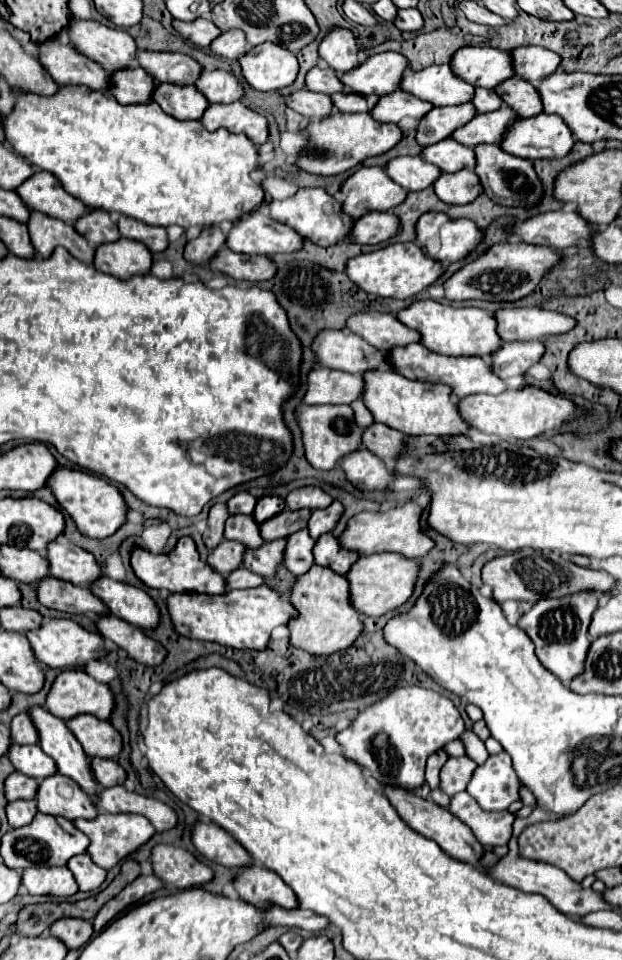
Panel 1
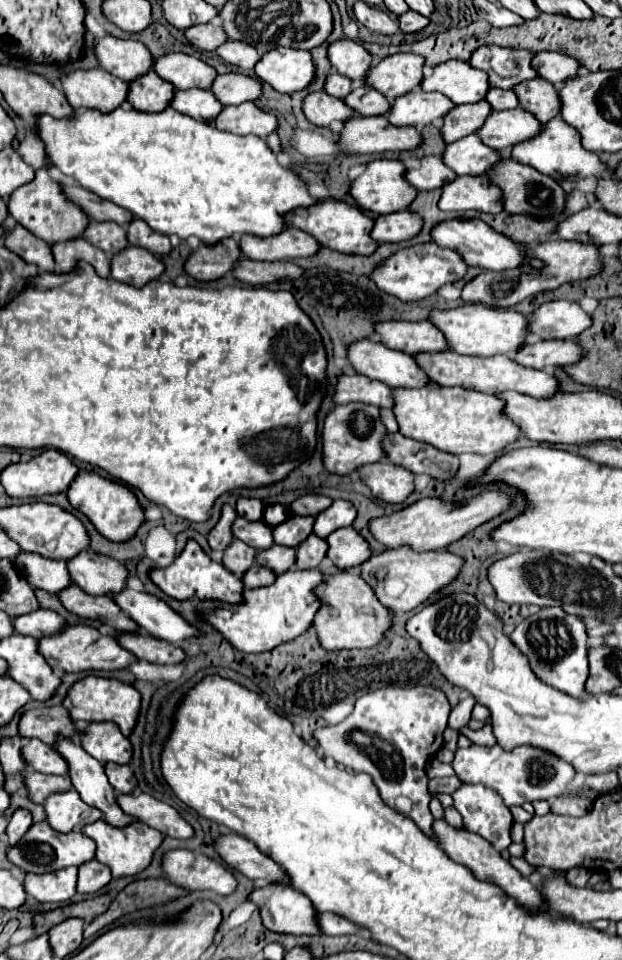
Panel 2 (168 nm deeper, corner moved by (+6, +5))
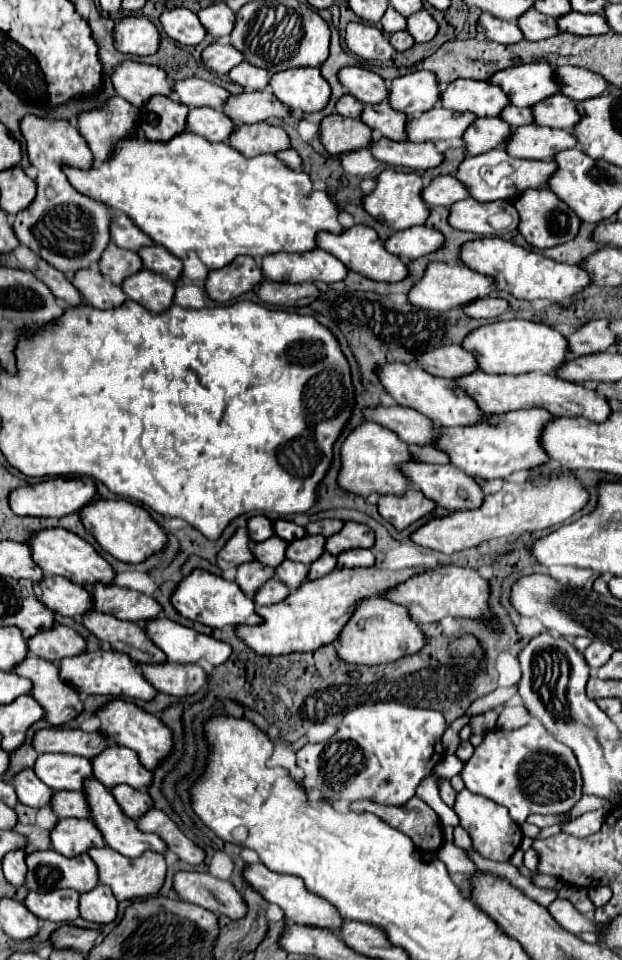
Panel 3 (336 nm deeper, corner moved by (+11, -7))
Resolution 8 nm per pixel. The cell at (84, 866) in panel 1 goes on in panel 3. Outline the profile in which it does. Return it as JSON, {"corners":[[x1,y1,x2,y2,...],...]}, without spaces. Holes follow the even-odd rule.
{"corners":[[98,885,92,893,80,895,80,917,98,925,112,923,118,915,118,901,106,885]]}

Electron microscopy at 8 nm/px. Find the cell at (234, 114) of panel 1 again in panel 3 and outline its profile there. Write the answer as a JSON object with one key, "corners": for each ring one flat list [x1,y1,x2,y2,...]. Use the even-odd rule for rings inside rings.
{"corners":[[256,123,256,125,240,125,236,129,236,137,228,141,232,147,236,147,244,157,256,157,256,155,274,155,284,149,290,149,290,137,280,125,268,125,268,123]]}

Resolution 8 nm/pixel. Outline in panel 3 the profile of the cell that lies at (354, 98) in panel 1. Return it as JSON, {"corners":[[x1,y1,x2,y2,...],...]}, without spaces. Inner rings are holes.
{"corners":[[382,101,378,105,366,105,364,113,362,113,362,121,368,123,376,135,388,137,392,141,408,139,408,135,406,135,408,115,392,109,388,101]]}

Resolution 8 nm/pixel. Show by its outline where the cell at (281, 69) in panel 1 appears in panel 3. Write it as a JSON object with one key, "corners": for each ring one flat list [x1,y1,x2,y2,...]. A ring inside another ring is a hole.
{"corners":[[300,67,276,73,270,79,270,87,280,101,302,113,322,111,332,95,328,81,320,75,318,67]]}

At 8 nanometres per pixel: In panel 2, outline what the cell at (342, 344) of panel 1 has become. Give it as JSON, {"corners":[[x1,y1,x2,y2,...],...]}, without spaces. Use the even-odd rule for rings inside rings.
{"corners":[[375,337,351,343,347,357,357,373,383,381,389,387,421,387,429,383,411,355,389,349]]}

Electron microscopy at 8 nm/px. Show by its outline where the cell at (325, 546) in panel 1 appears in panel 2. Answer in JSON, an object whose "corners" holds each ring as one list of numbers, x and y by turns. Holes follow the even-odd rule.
{"corners":[[343,527,333,531,327,539,327,559,333,561,339,569,351,569,361,565,369,559,371,551,367,547,367,541,351,527]]}

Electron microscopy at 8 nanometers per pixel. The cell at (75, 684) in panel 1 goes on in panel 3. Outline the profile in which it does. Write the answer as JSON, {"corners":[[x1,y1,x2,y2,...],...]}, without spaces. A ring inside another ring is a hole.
{"corners":[[116,699,116,701,108,703,106,707,102,707,98,711,98,719,102,721,100,731,104,731,104,735,108,735,110,739,114,739,118,745,136,751,140,755,140,763,148,771,154,771,162,763,162,759,166,759,172,753,172,747,174,747,172,731,160,721,160,717,142,711,140,707,136,707,130,701]]}

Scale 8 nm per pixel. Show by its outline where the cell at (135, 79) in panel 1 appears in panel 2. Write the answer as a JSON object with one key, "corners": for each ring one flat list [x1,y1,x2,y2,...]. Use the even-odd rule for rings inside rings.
{"corners":[[149,71,129,83,127,103,133,109,157,111,165,109,173,99,173,85,163,81,155,71]]}

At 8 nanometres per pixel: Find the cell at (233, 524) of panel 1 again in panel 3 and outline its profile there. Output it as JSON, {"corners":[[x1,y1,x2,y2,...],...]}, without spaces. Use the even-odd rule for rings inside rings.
{"corners":[[274,535,268,541,256,543,256,547,252,549,252,553,254,553,254,557,260,563,264,563,268,567,276,567,276,565,280,565,286,559,286,547,288,547,288,543,284,539,280,539,280,537]]}

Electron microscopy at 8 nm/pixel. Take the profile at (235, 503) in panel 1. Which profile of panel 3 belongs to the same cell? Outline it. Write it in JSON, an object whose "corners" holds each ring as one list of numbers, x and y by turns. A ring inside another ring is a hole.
{"corners":[[256,515,248,521,248,533,256,543,260,543,260,541,266,541,274,535,274,525,264,515]]}

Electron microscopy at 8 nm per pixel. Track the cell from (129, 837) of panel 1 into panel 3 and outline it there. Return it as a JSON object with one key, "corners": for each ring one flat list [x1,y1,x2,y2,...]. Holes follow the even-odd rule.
{"corners":[[102,847,102,849,90,849,88,855,92,857,92,861,98,867,100,883,108,885,118,901,148,899,162,889,162,883,164,883,164,877,166,877,166,861,158,853,144,853,144,857,138,857,136,861,132,861,132,859,116,853,110,847]]}

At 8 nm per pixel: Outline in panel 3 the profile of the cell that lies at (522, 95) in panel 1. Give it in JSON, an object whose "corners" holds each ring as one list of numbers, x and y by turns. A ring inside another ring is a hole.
{"corners":[[566,95,550,97,548,101,542,101,540,105,534,105,532,109,536,113,536,123,538,125,572,131,580,123,580,113,578,113,574,101]]}

